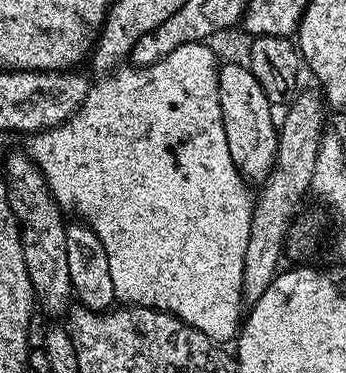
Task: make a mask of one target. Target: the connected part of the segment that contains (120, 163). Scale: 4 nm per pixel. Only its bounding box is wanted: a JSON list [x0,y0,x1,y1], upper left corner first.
[29,66,253,344]

